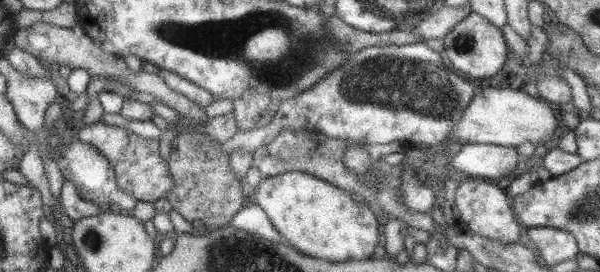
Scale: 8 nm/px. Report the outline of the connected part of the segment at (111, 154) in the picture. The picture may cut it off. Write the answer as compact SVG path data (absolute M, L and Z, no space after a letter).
M101 119L93 124L85 125L83 128L80 128L75 133L74 138L81 140L81 142L91 144L91 146L94 146L96 150L107 159L109 165L113 167L117 189L127 195L131 195L136 202L143 201L154 203L158 199L164 198L165 194L167 194L167 190L171 190L173 183L171 183L171 177L169 177L167 160L163 161L159 156L159 139L140 137L119 126L109 126L102 122Z

